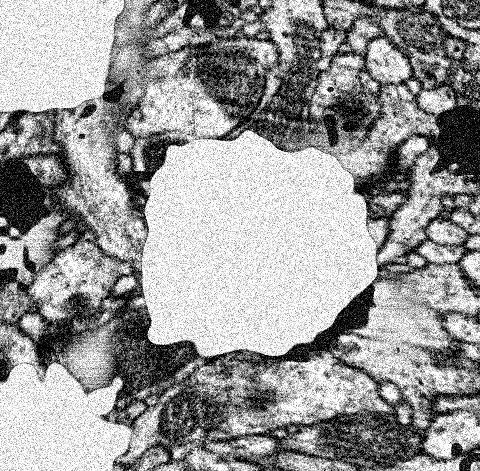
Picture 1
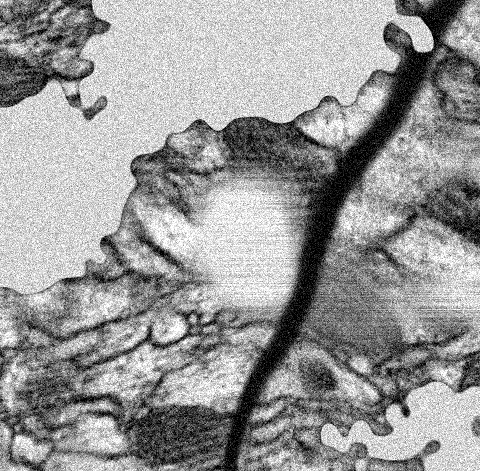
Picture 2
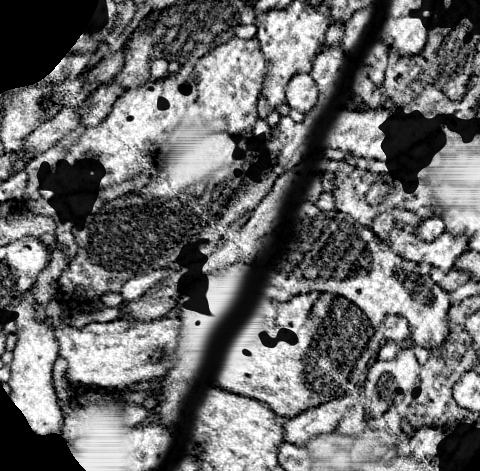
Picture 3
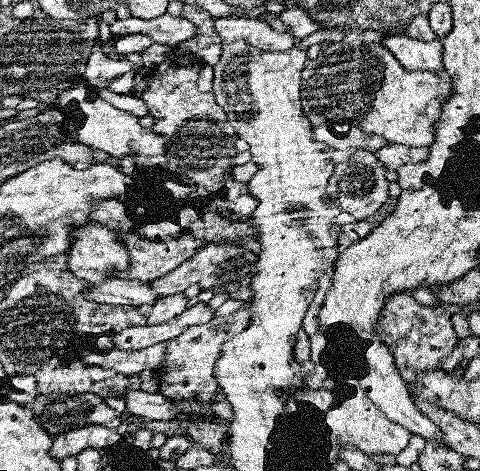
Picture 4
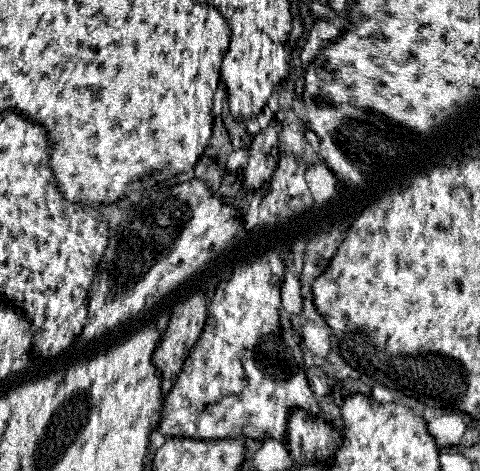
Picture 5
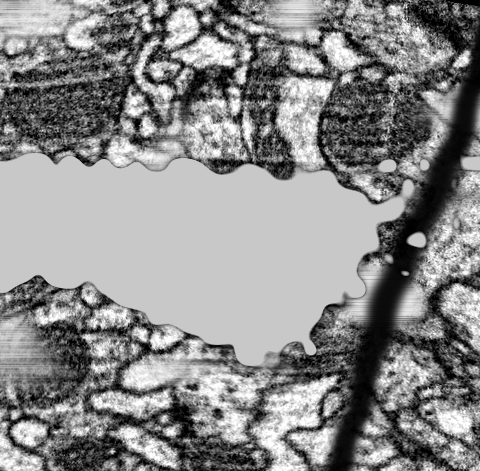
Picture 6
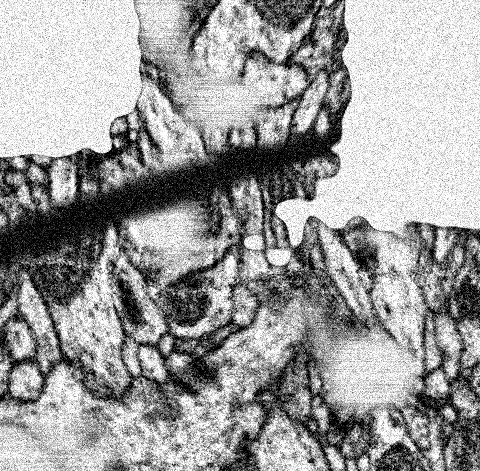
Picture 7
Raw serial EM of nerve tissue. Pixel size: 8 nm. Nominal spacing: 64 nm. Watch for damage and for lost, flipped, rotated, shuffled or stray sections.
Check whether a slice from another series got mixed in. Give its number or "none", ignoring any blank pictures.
5

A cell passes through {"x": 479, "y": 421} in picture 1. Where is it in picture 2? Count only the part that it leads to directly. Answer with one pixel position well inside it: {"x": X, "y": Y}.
{"x": 97, "y": 434}

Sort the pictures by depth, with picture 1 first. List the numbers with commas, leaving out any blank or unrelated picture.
1, 2, 3, 7, 6, 4

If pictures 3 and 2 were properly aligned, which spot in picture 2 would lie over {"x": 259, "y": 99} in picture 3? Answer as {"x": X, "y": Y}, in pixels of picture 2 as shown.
{"x": 204, "y": 349}

